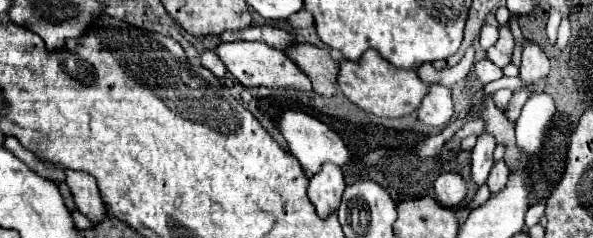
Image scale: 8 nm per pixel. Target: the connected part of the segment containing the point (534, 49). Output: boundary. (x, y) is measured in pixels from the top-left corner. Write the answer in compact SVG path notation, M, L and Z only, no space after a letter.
M526 41L524 49L522 49L522 65L520 65L520 77L528 83L548 75L550 71L550 63L546 53L542 51L542 47L534 41Z

